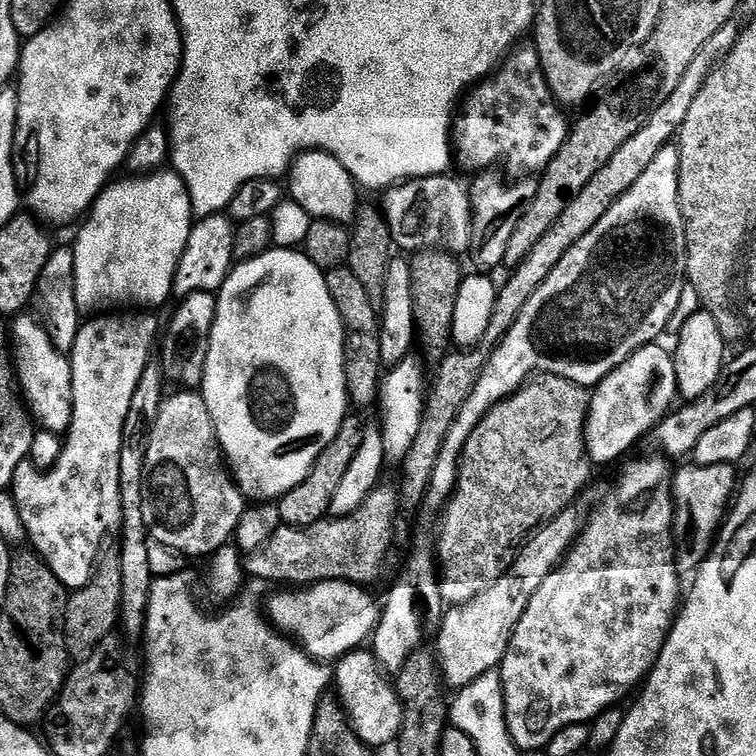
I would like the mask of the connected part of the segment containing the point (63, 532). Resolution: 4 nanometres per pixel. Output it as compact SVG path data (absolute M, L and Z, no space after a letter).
M100 314L89 322L81 323L80 333L76 335L76 341L72 343L70 349L70 363L72 365L72 421L68 427L66 435L63 437L64 449L60 452L60 457L56 460L56 465L49 472L44 472L39 476L28 462L18 466L10 485L10 493L17 505L17 513L21 516L24 535L27 543L32 543L32 548L44 559L44 564L50 575L60 584L61 589L75 590L85 588L92 581L94 573L97 571L98 563L96 559L100 556L100 551L104 548L108 536L115 537L119 533L120 525L124 523L122 514L122 494L120 493L120 463L118 454L122 450L122 430L126 426L126 413L130 410L130 398L134 398L134 390L138 390L138 382L146 370L146 366L153 359L154 344L152 339L156 336L156 320L152 314Z

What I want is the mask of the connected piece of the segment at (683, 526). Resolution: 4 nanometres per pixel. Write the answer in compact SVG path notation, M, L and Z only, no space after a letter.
M693 463L689 467L680 468L677 472L675 469L670 480L670 497L674 509L674 548L678 553L678 564L681 569L692 570L704 559L717 537L725 519L724 510L728 504L730 506L737 489L738 476L736 480L736 468L731 464L702 466Z

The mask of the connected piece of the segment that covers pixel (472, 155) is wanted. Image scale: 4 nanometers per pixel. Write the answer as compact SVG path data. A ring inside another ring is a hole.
M521 43L519 47L517 47L515 51L513 51L511 55L501 63L500 67L488 77L487 80L480 81L479 84L475 85L475 87L473 87L471 91L463 97L462 103L458 108L458 115L454 120L454 131L450 136L451 143L454 145L455 163L457 160L457 162L460 163L466 171L472 172L471 174L479 174L483 173L485 170L495 169L497 167L495 164L500 164L503 160L512 172L526 172L522 174L534 174L530 172L536 172L535 174L543 173L544 169L548 167L549 162L551 162L558 154L558 150L561 150L569 136L570 124L569 122L566 122L563 114L560 112L563 112L561 105L557 104L556 97L553 96L552 91L548 89L548 83L544 77L543 70L540 68L540 59L538 58L535 47L533 47L531 43Z

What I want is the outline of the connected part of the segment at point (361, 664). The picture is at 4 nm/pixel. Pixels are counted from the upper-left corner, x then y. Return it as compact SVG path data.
M355 650L335 661L335 695L347 716L348 723L351 724L353 734L372 750L382 747L383 744L391 745L399 737L404 717L395 687L386 681L388 680L378 669L371 651Z

